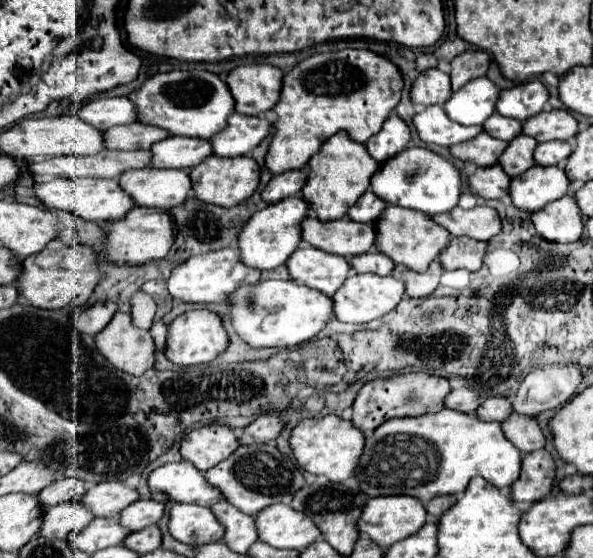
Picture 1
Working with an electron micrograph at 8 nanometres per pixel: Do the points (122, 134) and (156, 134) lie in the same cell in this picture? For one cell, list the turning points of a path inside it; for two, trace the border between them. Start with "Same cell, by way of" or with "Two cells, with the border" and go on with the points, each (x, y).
Same cell, by way of (139, 137)

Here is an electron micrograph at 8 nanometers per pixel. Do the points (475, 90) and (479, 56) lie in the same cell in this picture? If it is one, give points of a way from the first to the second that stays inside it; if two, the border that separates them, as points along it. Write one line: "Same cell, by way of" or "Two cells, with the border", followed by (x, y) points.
Two cells, with the border (453, 92), (459, 91), (464, 85), (466, 85), (466, 83), (469, 83), (474, 79), (486, 76)

